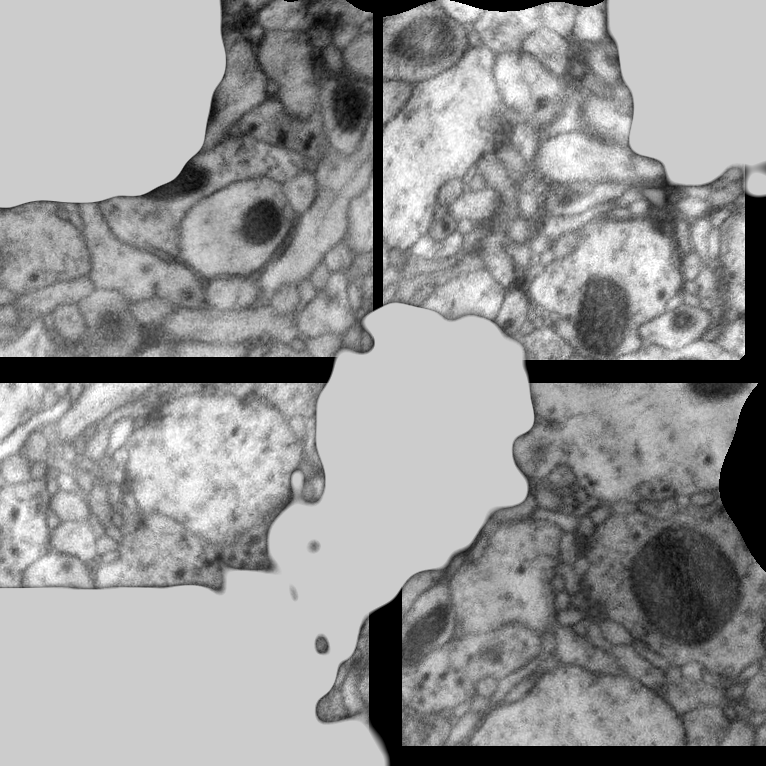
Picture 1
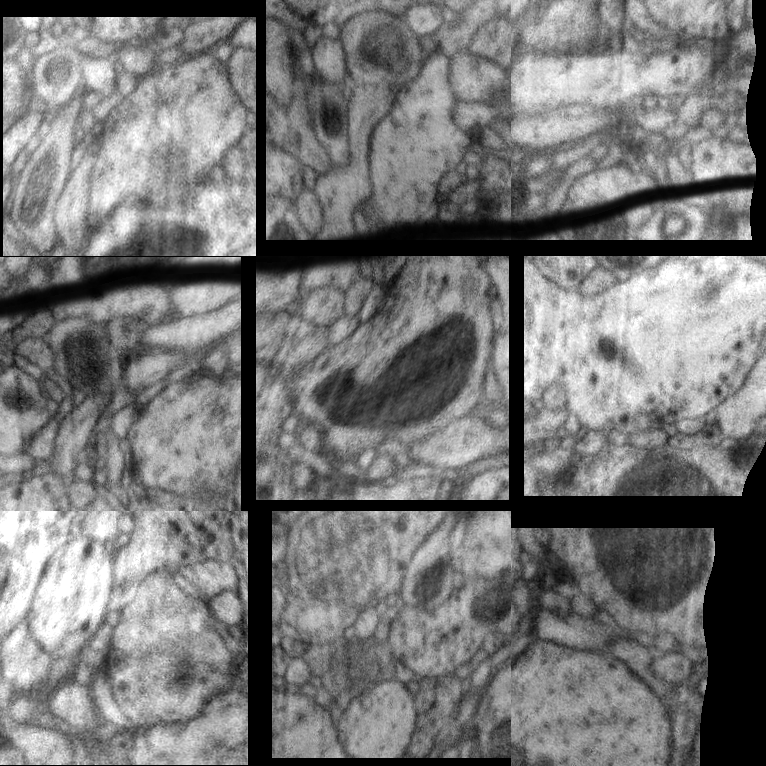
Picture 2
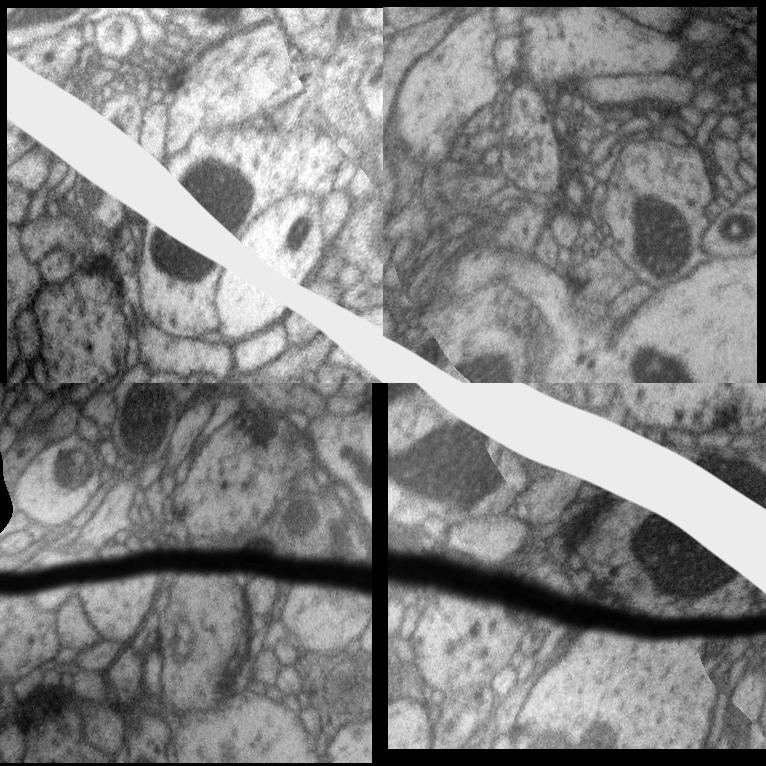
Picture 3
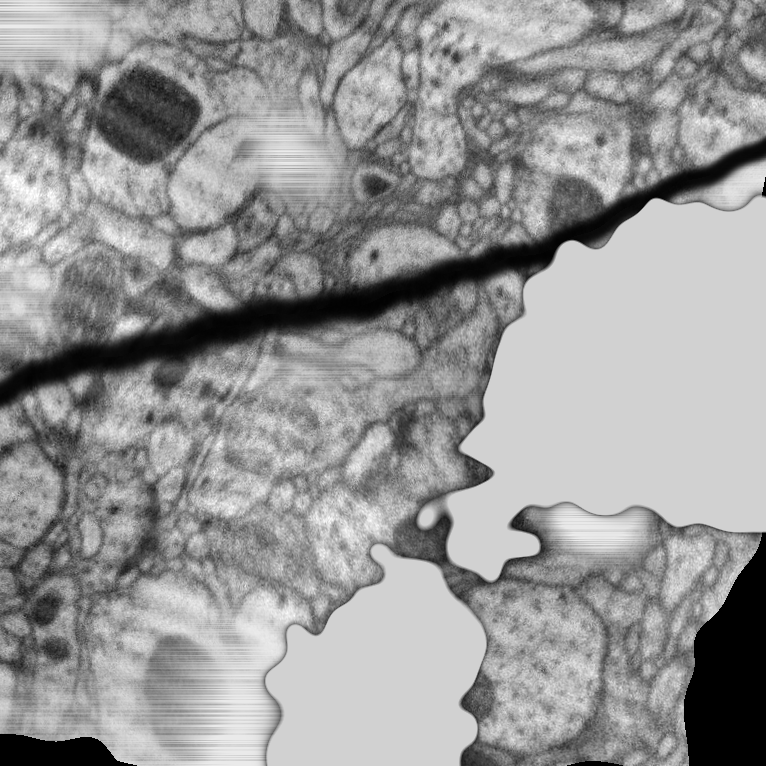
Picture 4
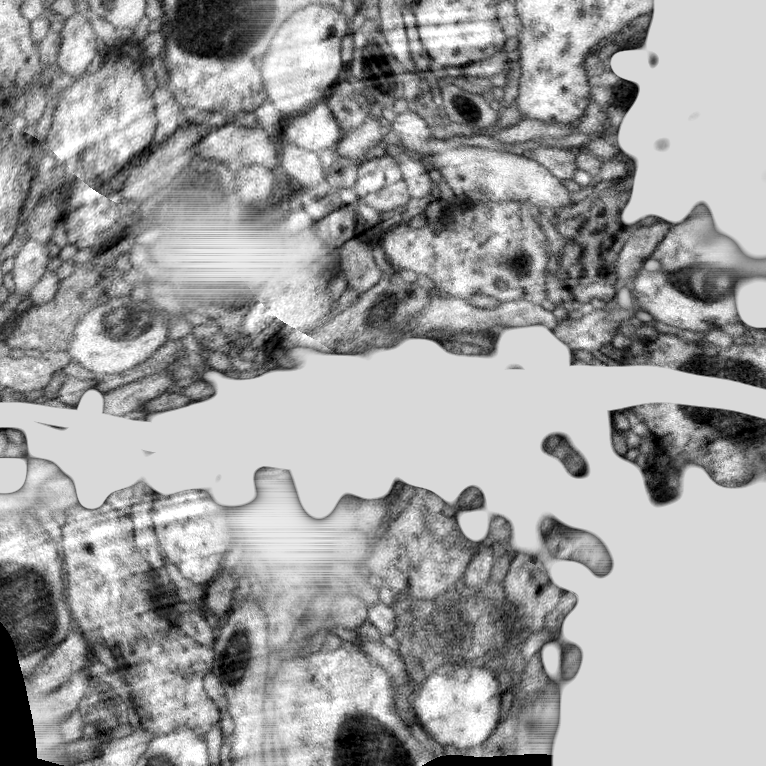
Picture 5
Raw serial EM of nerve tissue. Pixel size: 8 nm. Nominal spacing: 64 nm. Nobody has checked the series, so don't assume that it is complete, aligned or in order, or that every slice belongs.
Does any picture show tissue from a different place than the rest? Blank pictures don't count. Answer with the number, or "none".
none

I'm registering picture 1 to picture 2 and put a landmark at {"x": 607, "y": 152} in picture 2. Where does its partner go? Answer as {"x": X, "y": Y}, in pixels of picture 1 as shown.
{"x": 641, "y": 209}

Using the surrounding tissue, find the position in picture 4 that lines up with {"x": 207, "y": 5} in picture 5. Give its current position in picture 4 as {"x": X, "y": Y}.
{"x": 135, "y": 95}

